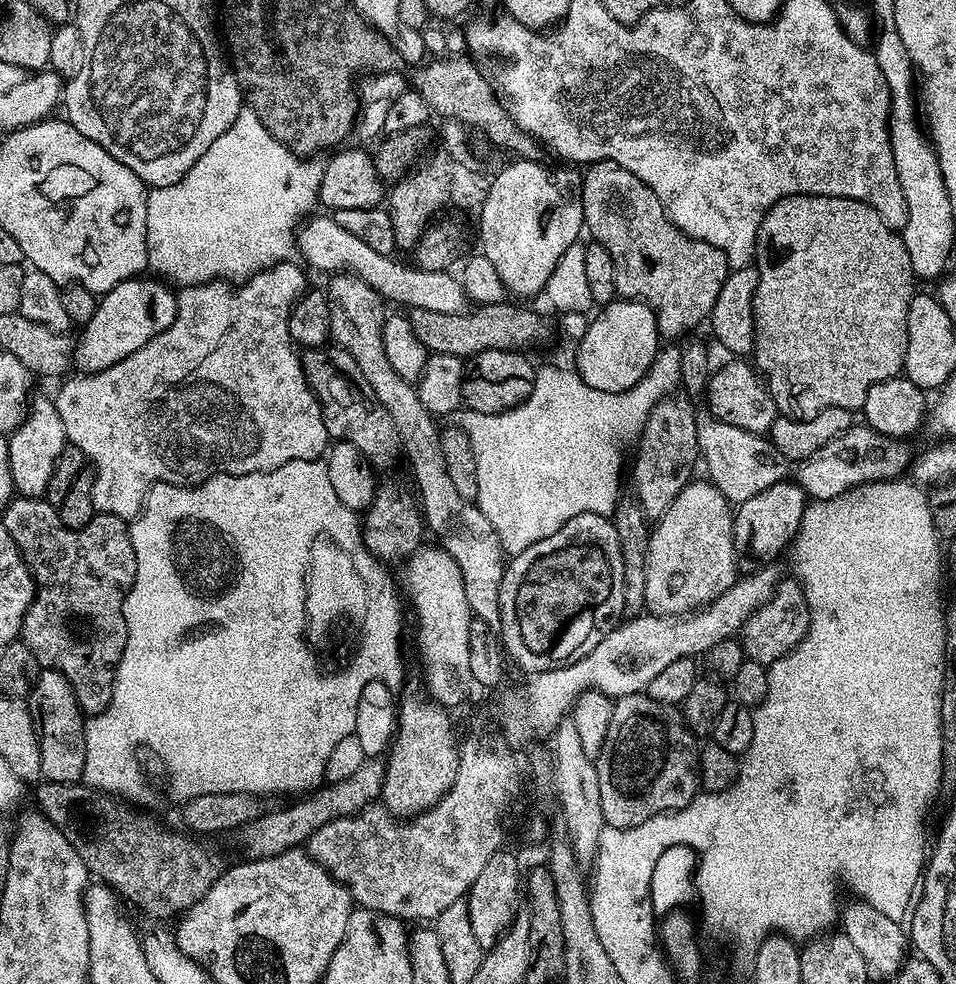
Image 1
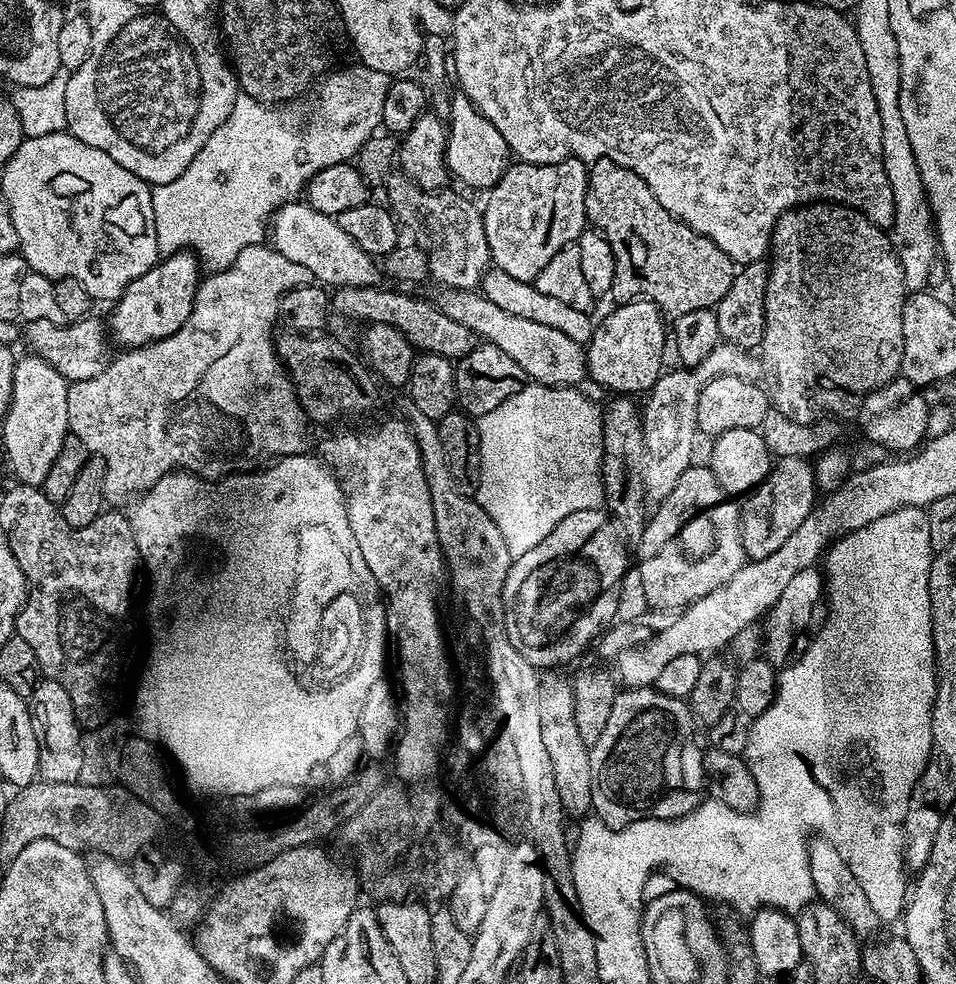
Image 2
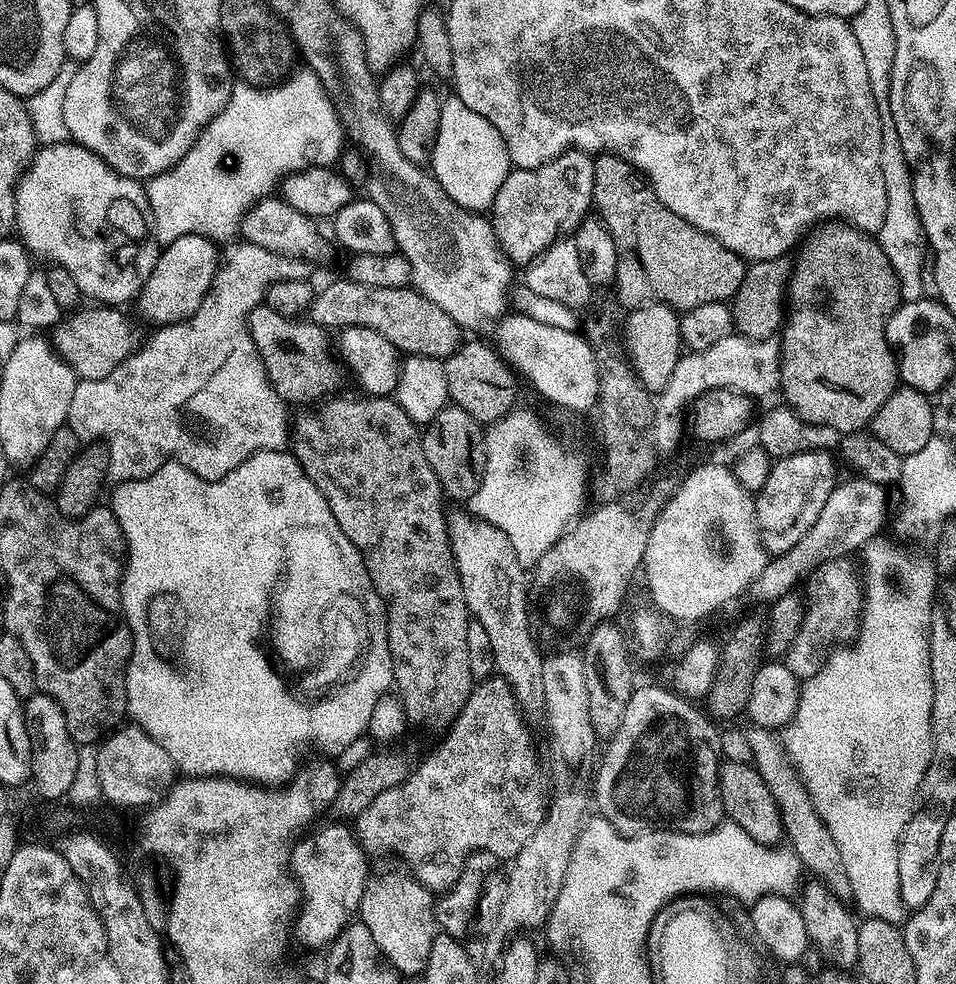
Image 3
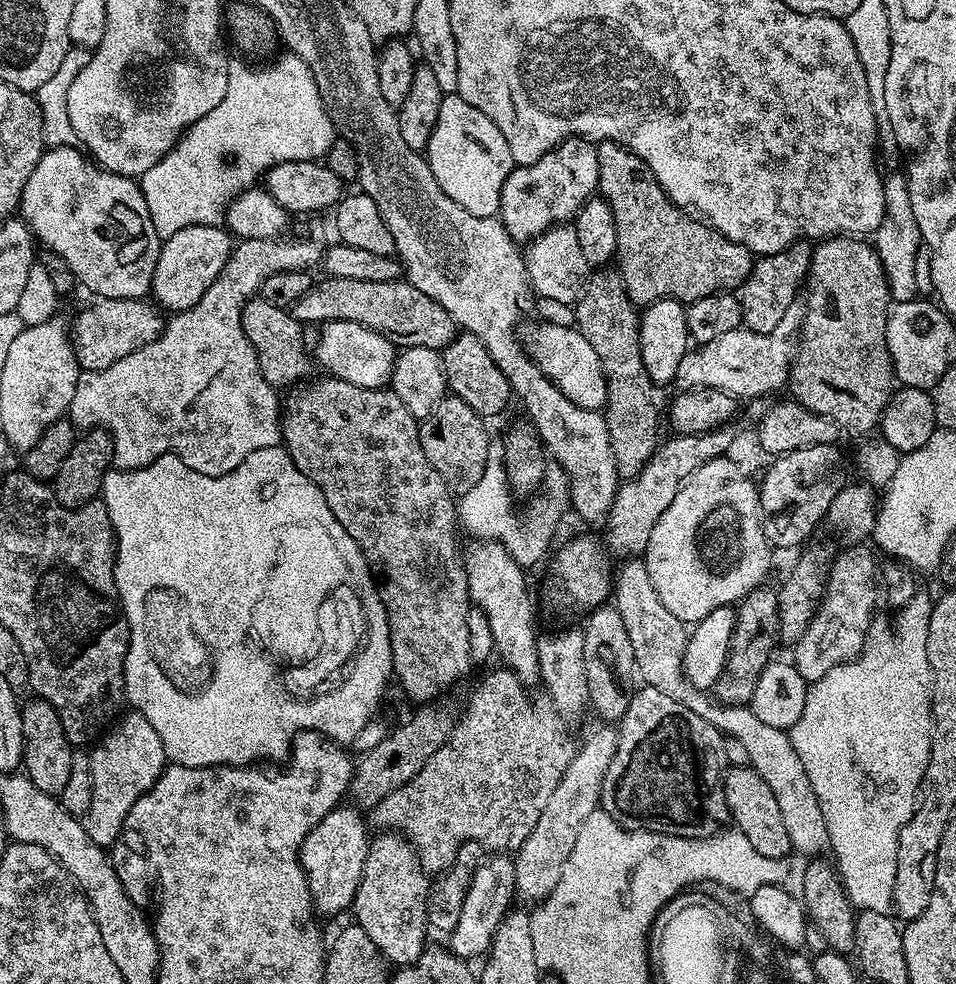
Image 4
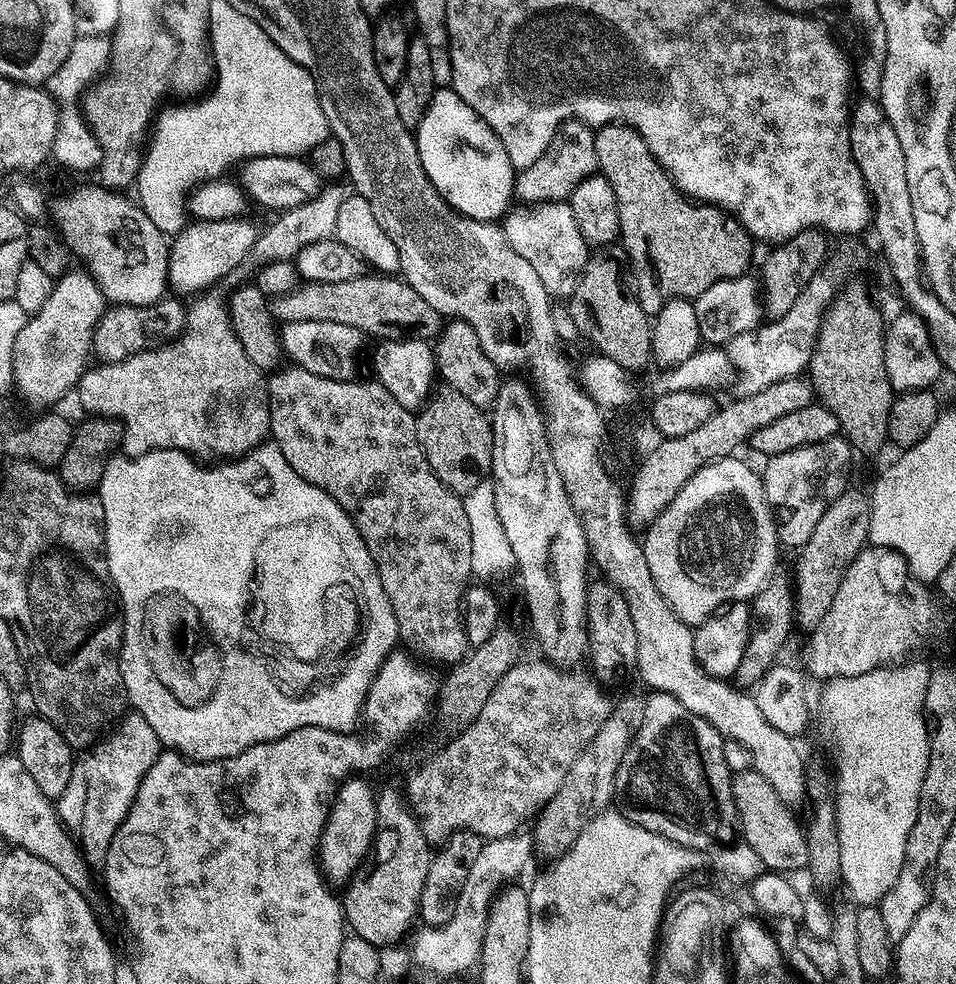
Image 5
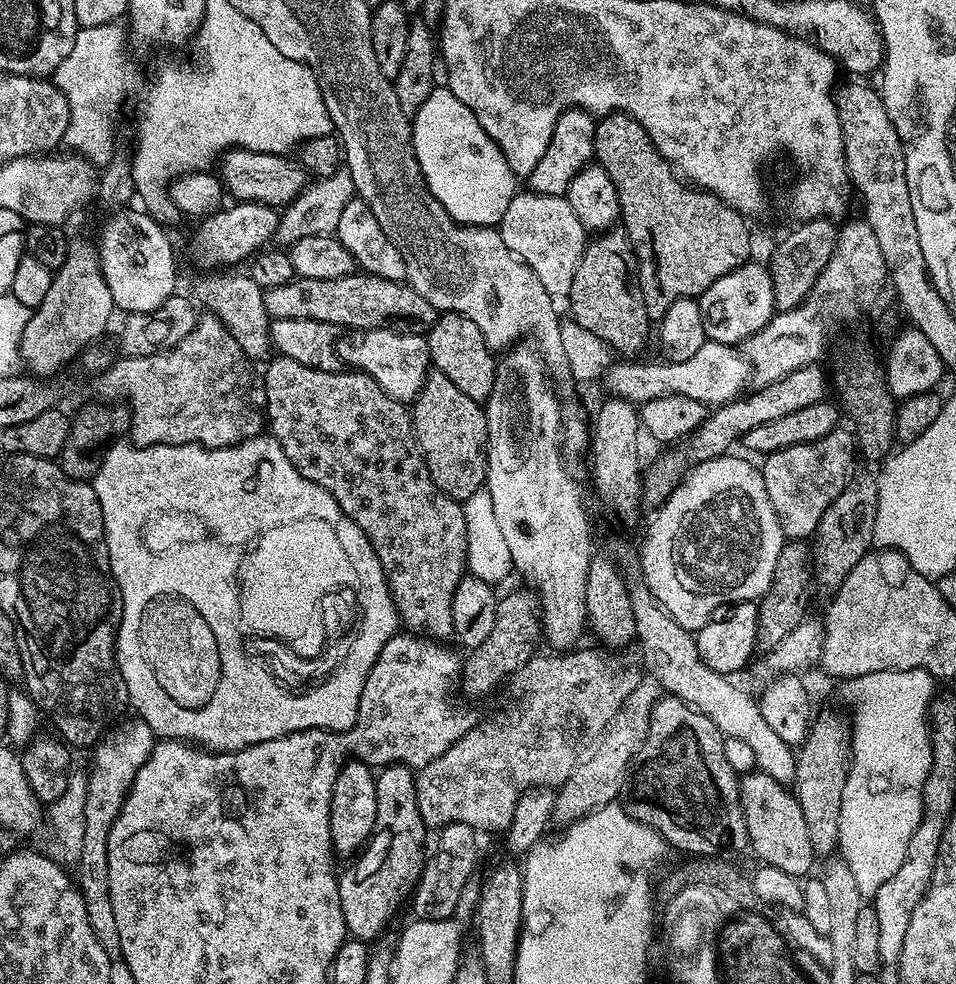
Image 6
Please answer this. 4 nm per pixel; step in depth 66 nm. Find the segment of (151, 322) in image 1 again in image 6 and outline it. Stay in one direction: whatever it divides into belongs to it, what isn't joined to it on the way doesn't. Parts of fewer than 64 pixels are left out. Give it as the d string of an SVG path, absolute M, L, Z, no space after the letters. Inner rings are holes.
M236 202L233 205L233 208L221 207L197 223L200 225L192 236L192 256L204 270L212 270L217 266L236 266L232 264L238 263L239 260L247 261L275 237L280 221L275 207L251 202Z

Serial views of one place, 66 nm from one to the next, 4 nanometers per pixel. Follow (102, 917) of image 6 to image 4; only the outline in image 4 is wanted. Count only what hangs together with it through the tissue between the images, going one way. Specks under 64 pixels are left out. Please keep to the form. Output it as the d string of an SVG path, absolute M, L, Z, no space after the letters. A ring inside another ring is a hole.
M140 712L129 713L103 733L88 754L91 800L80 821L90 840L103 848L110 848L119 841L133 802L153 788L168 764L167 752L154 726Z

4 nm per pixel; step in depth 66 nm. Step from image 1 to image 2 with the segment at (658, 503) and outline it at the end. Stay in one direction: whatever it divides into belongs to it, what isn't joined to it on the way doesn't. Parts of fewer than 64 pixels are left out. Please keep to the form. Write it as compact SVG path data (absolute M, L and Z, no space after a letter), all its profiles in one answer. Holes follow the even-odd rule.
M721 342L716 345L698 366L686 368L677 367L677 372L665 371L658 378L651 392L647 393L642 404L642 415L644 418L644 455L643 478L646 482L648 499L652 502L665 500L678 486L678 478L686 474L688 468L693 467L696 456L696 436L701 435L698 426L698 398L706 386L719 376L737 376L747 380L759 377L762 372L762 364L756 360L751 351L747 348L739 348L736 344Z

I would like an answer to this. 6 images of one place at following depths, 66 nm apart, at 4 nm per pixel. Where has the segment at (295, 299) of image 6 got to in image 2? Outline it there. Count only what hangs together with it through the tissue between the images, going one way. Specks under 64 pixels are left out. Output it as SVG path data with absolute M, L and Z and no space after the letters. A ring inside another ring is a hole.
M362 286L337 287L330 296L330 308L340 316L354 316L368 324L389 324L412 343L413 349L430 355L442 355L453 362L461 360L476 347L478 337L462 322L446 318L431 299L407 296L404 292L391 292L387 286L363 288Z

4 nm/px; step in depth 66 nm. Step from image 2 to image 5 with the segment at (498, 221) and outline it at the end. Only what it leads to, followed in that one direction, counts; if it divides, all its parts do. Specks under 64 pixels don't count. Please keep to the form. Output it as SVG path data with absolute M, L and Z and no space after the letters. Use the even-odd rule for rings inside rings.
M567 120L554 134L552 144L530 166L519 169L514 176L514 196L525 205L559 204L568 197L587 176L597 175L595 131L581 120Z

